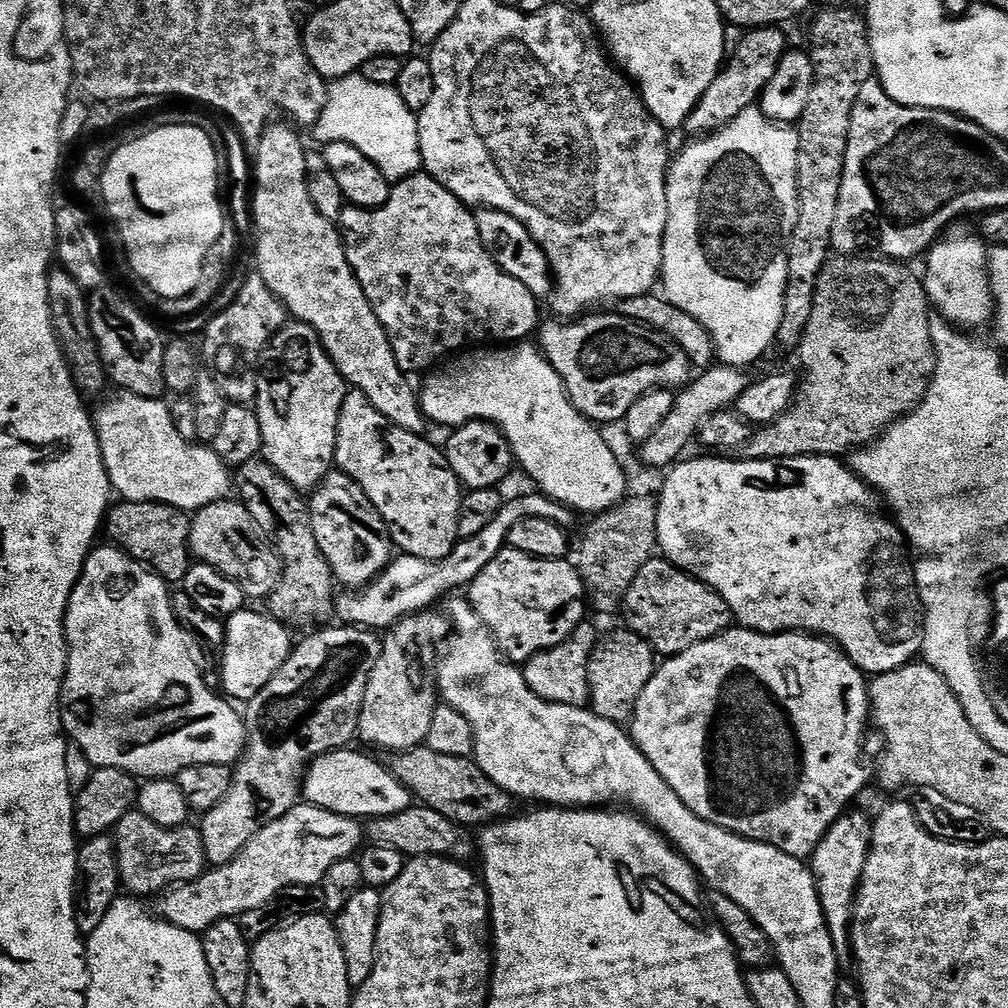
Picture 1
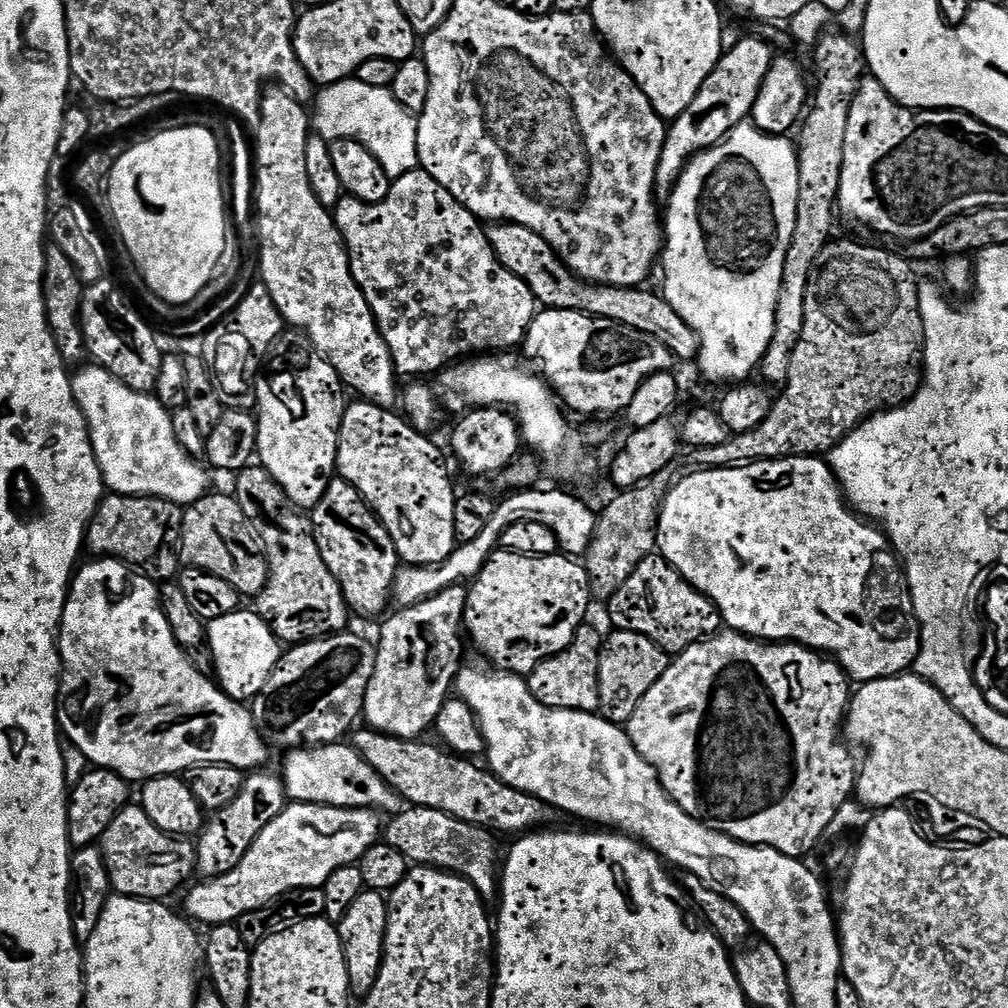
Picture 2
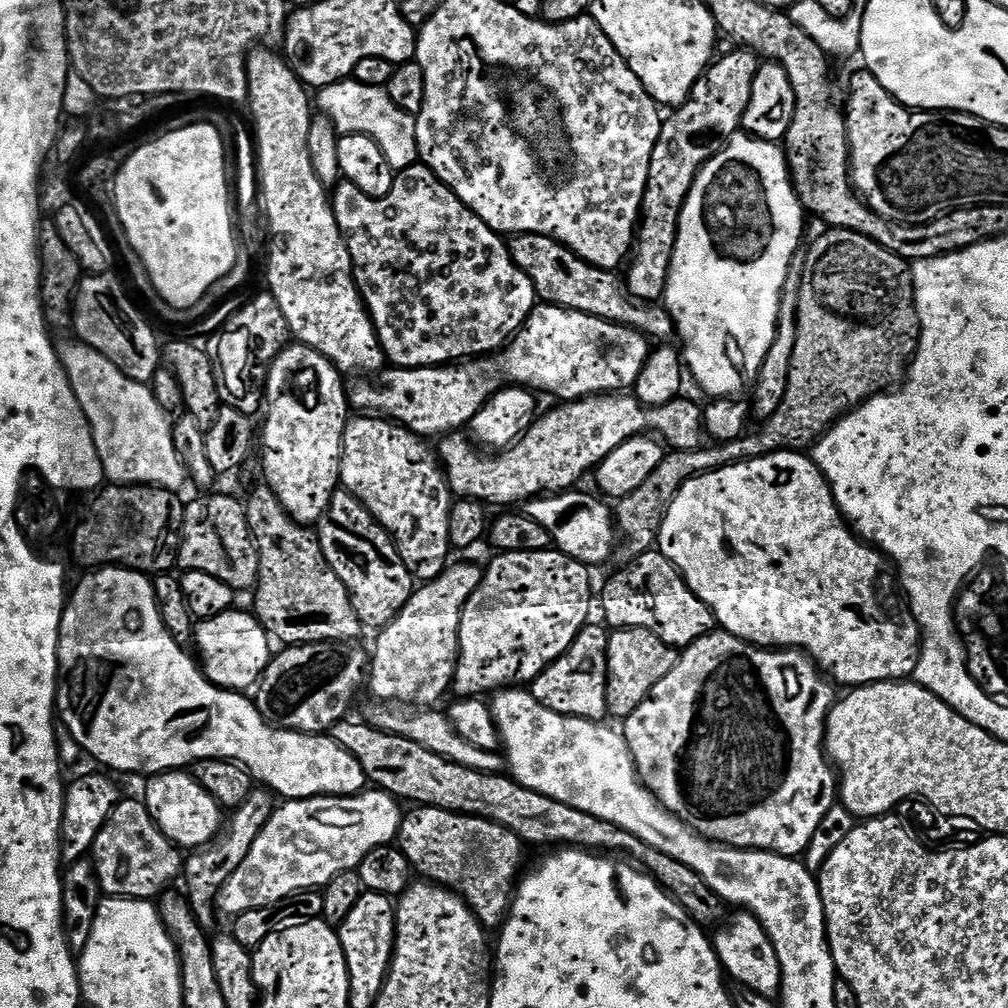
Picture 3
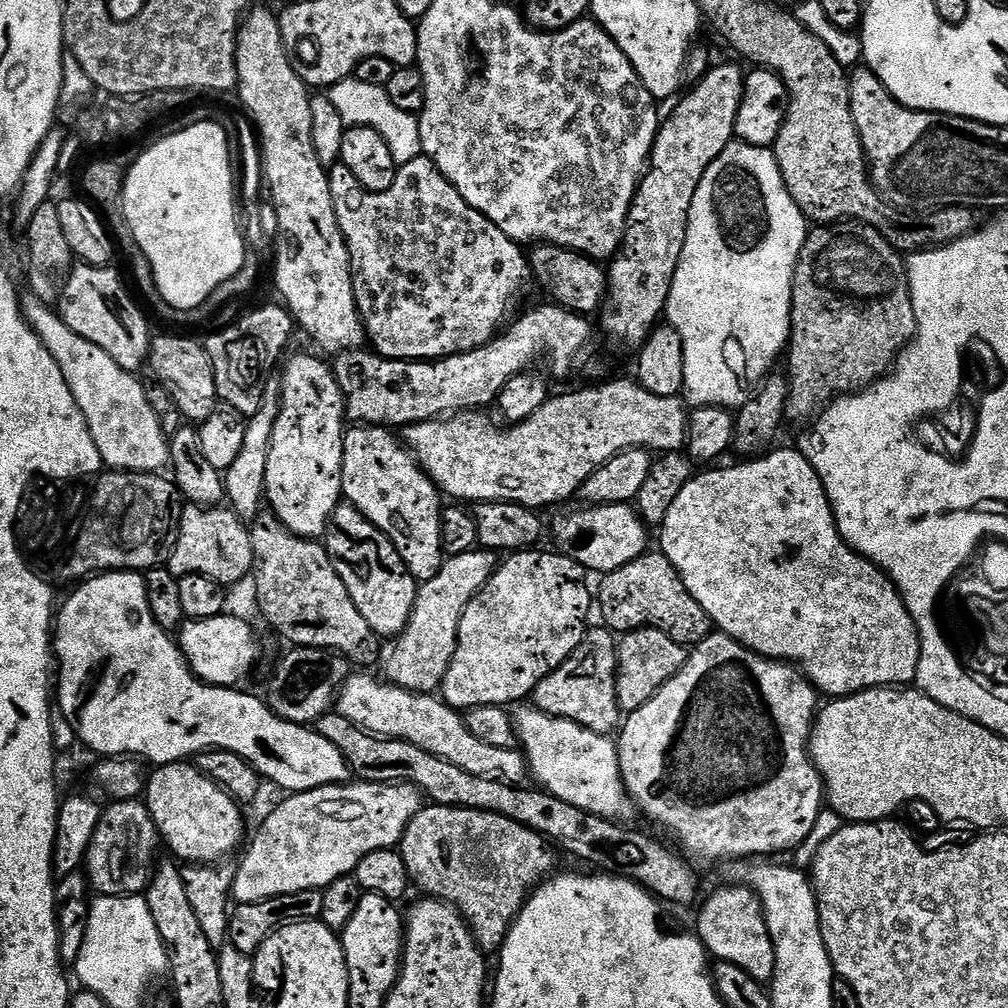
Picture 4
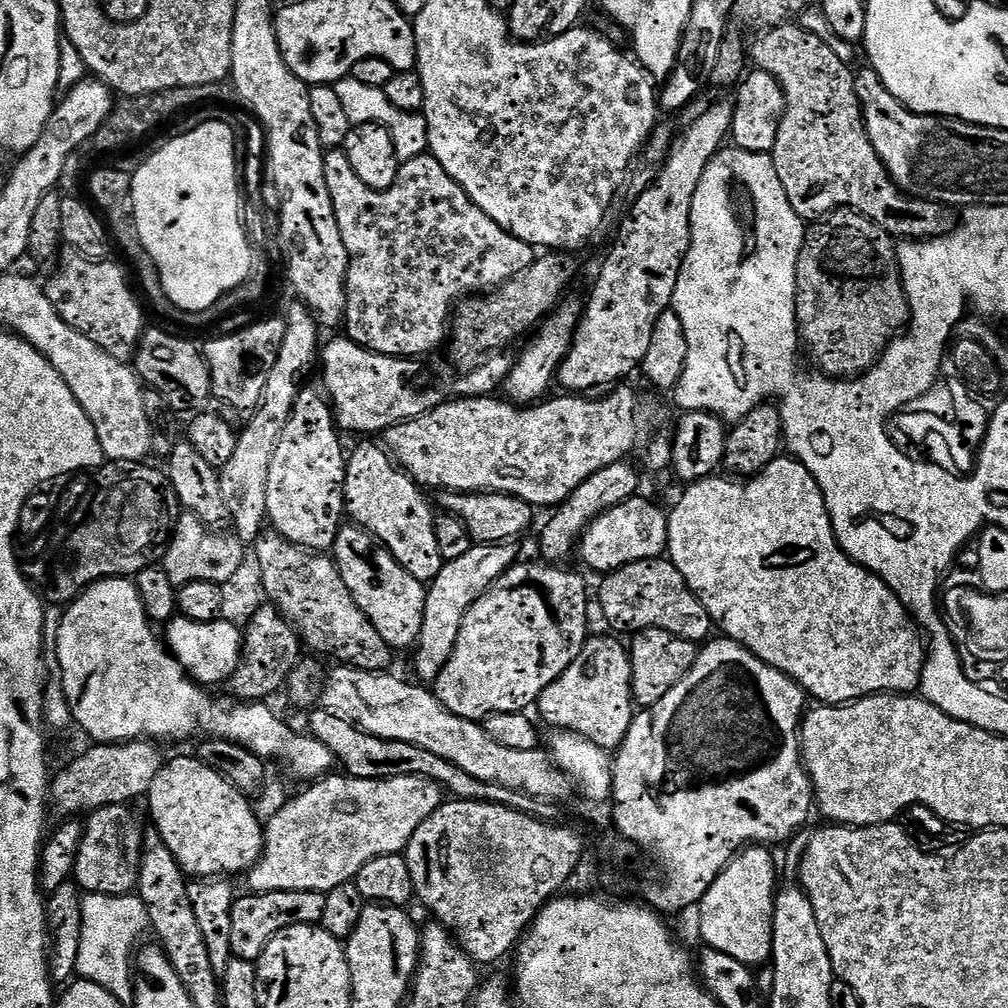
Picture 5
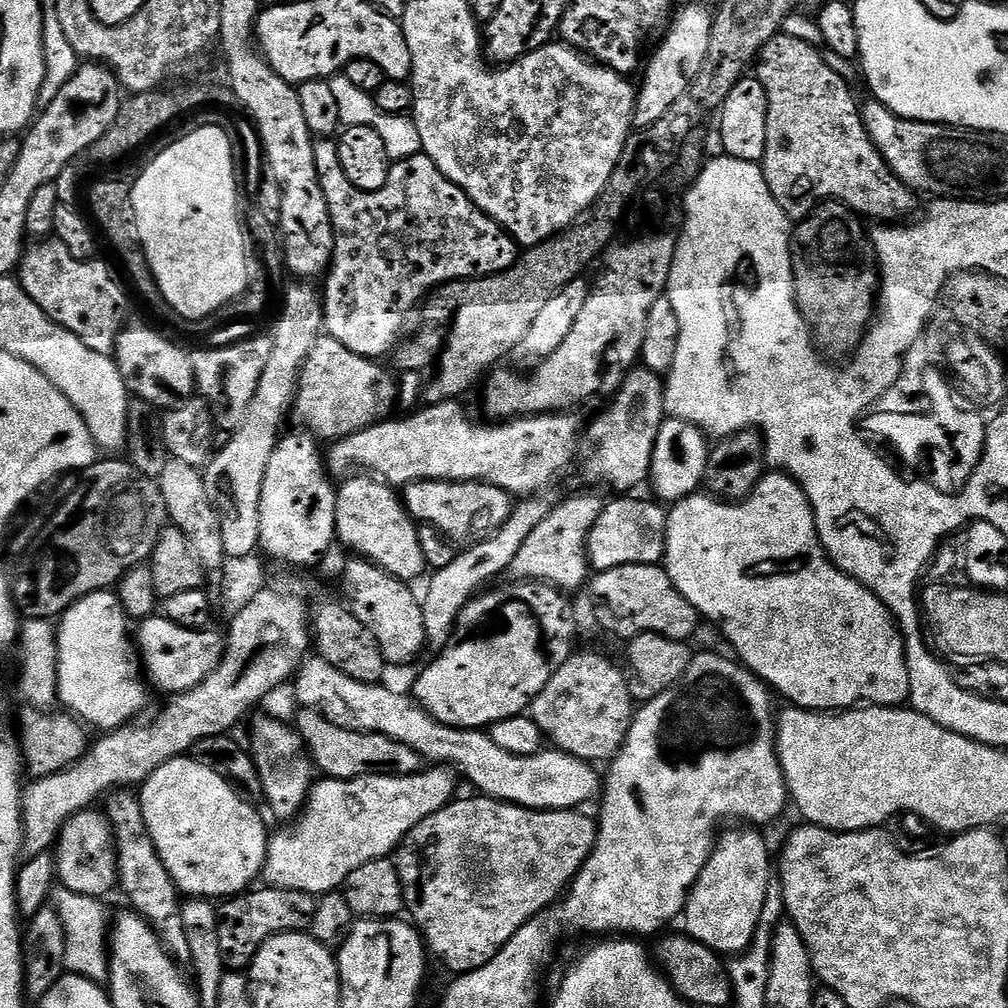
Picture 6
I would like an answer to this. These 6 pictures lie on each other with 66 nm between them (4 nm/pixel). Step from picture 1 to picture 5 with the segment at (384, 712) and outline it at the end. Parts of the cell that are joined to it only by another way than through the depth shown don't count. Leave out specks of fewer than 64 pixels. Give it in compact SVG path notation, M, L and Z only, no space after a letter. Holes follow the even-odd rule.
M512 542L473 543L472 548L466 550L466 554L447 561L444 569L427 585L428 597L422 618L422 634L414 649L417 681L434 682L438 678L442 666L446 666L458 642L458 630L462 630L462 618L466 618L470 606L474 606L478 598L482 598L482 594L492 587L492 583L502 578L502 574L506 574L506 570L517 563L516 546Z

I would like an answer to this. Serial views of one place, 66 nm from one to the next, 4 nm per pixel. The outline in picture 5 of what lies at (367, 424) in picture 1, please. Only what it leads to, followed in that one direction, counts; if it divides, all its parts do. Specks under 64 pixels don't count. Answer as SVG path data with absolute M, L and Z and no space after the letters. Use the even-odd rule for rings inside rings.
M379 443L360 444L351 449L344 470L344 510L350 517L351 523L360 525L370 534L374 534L388 547L390 554L414 578L430 582L444 569L446 563L440 552L440 540L436 536L437 517L432 517L432 508L428 505L425 493L419 484L399 467L391 455Z

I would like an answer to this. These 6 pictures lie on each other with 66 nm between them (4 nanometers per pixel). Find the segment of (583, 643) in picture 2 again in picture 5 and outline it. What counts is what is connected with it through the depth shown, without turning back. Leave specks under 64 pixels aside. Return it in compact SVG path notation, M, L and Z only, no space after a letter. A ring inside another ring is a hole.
M589 635L574 662L546 690L538 701L539 719L549 724L549 729L577 732L594 746L615 750L626 738L632 725L634 701L632 699L632 668L629 666L628 648L623 639L615 635Z

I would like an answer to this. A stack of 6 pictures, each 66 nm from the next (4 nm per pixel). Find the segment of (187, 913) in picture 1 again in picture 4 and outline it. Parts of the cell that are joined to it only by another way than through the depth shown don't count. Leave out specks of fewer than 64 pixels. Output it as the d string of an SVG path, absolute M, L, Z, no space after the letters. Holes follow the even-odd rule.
M349 782L347 784L331 784L330 786L322 786L315 788L309 792L298 792L289 795L288 800L284 800L268 817L264 820L264 825L256 832L256 837L252 840L252 849L244 856L244 861L236 864L236 877L234 878L234 886L232 887L232 899L236 904L249 904L250 902L262 902L269 900L275 896L285 896L286 894L295 894L296 892L305 892L306 890L323 890L329 884L334 883L338 878L353 875L358 866L358 862L362 862L362 858L366 858L366 854L374 854L383 848L395 849L402 837L404 831L408 829L408 824L420 812L422 807L422 792L414 784L370 784L367 782Z

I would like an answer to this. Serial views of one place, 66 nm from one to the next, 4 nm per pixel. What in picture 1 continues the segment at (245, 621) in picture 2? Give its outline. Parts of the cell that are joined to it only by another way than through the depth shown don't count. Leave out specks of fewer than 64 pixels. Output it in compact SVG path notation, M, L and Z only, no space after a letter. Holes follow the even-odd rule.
M245 610L229 616L224 624L224 665L220 672L224 675L223 691L233 701L253 700L268 685L270 678L278 674L294 647L294 640L288 637L289 629L279 620L273 620L271 615L261 612Z

